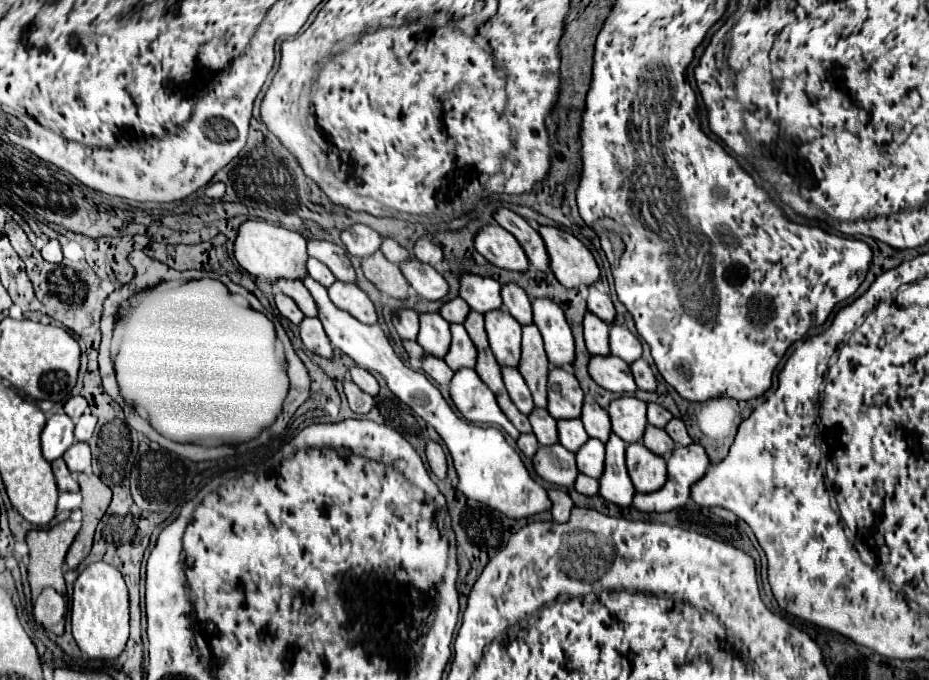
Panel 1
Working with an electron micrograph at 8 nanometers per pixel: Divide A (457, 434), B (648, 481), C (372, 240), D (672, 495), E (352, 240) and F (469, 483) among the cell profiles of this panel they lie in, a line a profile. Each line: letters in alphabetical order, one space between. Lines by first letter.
A F
B
C E
D

